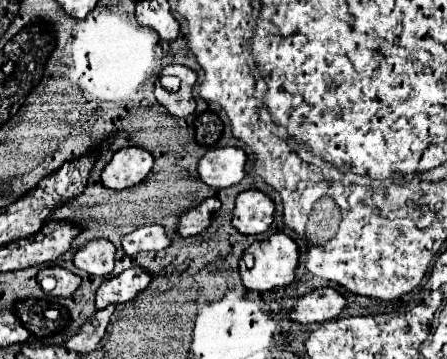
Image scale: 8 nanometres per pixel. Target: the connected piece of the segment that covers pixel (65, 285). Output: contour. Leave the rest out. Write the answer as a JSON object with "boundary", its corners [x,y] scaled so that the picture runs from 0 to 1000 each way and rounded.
{"boundary":[[[110,738],[105,749],[96,749],[87,766],[96,772],[101,755],[128,777],[128,799],[114,811],[119,827],[159,827],[159,816],[168,816],[168,805],[177,805],[177,783],[181,772],[172,772],[168,760],[141,749],[141,744],[128,744],[128,738]]]}

